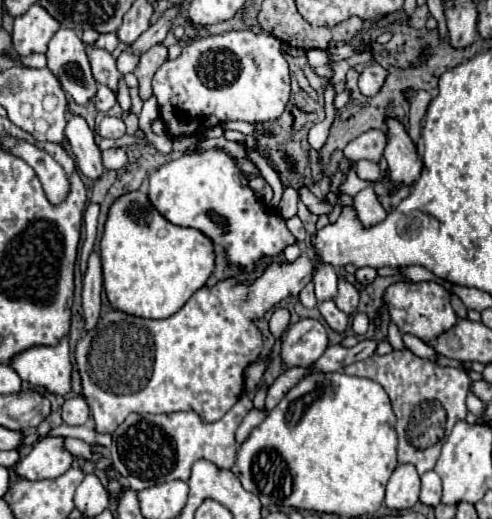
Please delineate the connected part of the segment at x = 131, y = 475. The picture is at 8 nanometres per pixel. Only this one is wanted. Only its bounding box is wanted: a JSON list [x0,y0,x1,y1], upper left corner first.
[110,395,252,491]

